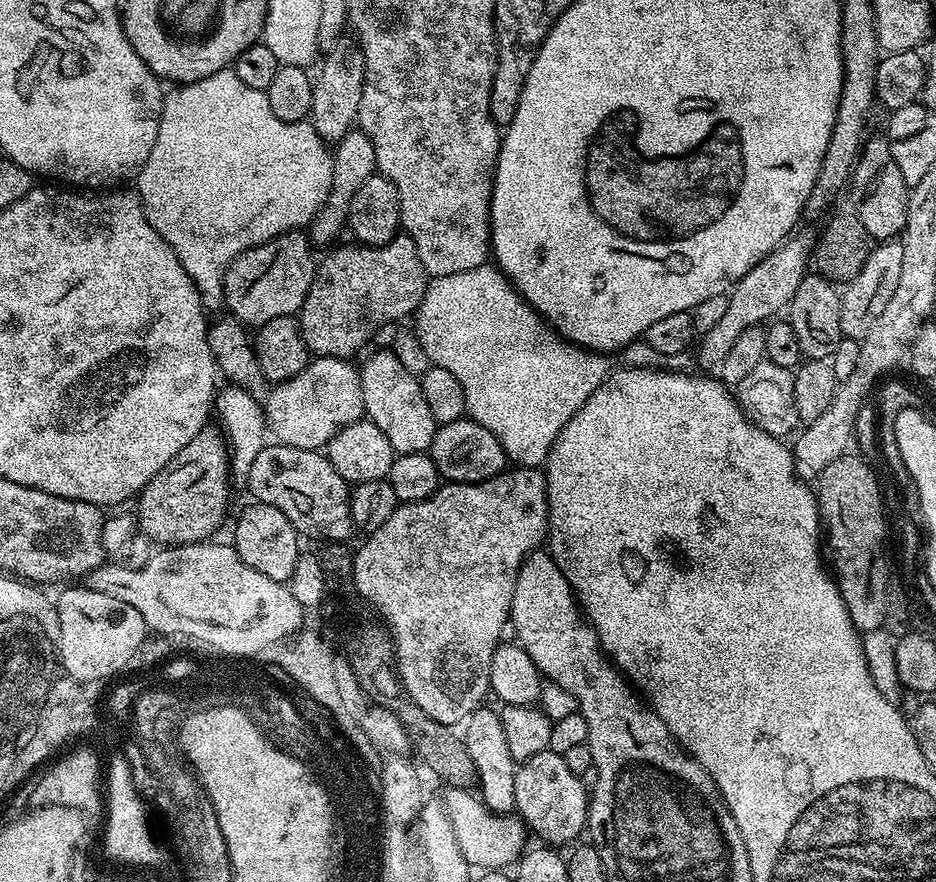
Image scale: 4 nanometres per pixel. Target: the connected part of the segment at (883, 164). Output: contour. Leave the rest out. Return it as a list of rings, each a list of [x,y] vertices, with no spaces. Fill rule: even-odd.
[[[883,135],[873,140],[865,139],[856,158],[856,167],[850,177],[850,193],[852,192],[851,211],[862,222],[866,234],[873,241],[883,242],[895,240],[903,233],[906,226],[906,210],[910,186],[902,178],[898,166],[894,166],[894,158],[890,154],[890,146]]]

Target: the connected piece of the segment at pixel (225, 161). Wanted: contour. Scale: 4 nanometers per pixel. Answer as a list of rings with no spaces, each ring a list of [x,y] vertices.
[[[235,71],[215,72],[210,74],[210,78],[181,84],[171,90],[173,92],[169,91],[164,98],[158,126],[158,138],[154,138],[154,150],[150,150],[150,158],[146,158],[146,166],[142,166],[139,176],[135,177],[134,188],[144,203],[144,213],[150,226],[154,226],[154,230],[158,230],[158,234],[167,242],[170,250],[174,250],[174,254],[178,254],[178,262],[182,262],[182,270],[186,270],[186,274],[190,274],[205,309],[223,309],[225,307],[224,275],[229,266],[240,257],[240,254],[251,248],[257,248],[260,244],[270,242],[275,236],[281,236],[283,232],[303,229],[310,225],[319,213],[330,195],[333,153],[330,151],[329,145],[314,130],[311,122],[307,119],[298,122],[282,122],[282,118],[277,118],[274,110],[270,110],[267,91],[263,88],[246,86],[246,82],[242,82],[242,78],[238,78]]]

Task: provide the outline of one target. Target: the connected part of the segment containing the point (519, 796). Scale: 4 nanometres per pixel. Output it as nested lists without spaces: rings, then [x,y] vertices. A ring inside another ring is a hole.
[[[539,752],[534,758],[523,761],[516,769],[514,778],[515,811],[529,829],[541,836],[548,846],[571,845],[581,839],[588,822],[589,793],[585,781],[566,766],[558,752]]]

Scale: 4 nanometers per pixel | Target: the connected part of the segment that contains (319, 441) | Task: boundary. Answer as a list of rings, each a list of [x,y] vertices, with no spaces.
[[[316,356],[294,378],[275,385],[262,404],[267,431],[281,444],[314,452],[327,446],[335,432],[361,420],[362,386],[357,365],[352,363],[351,359]]]

